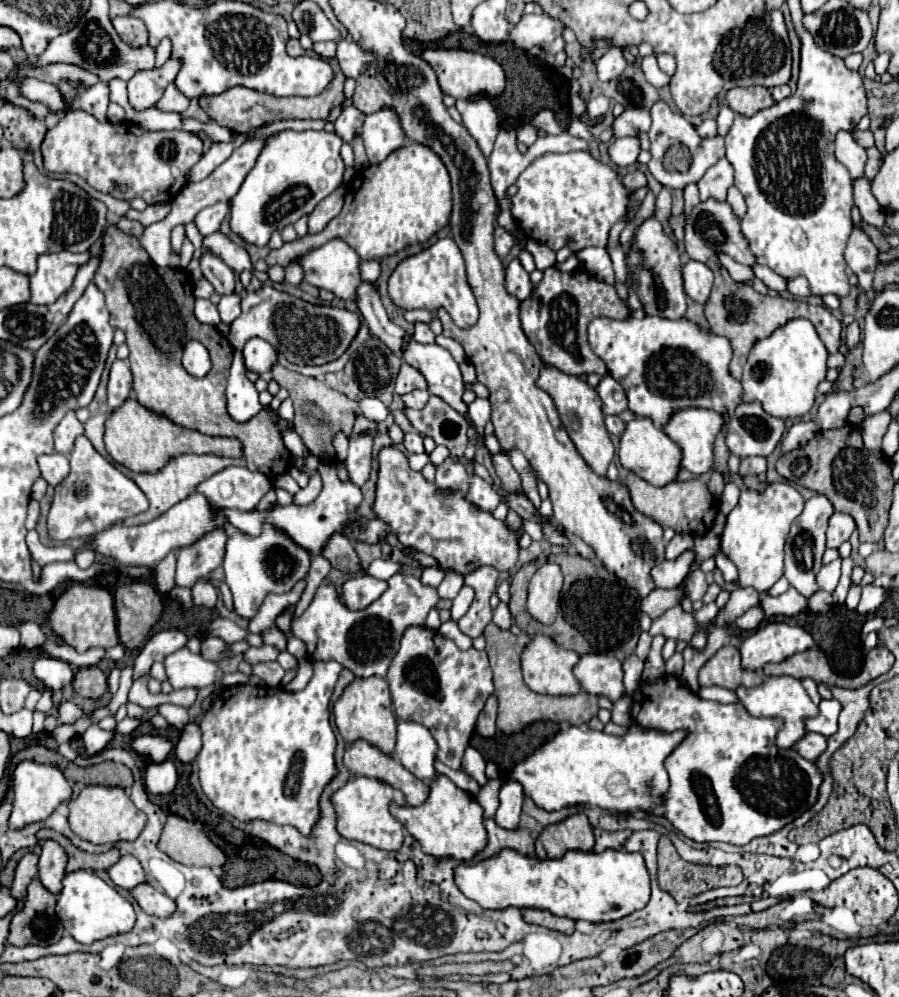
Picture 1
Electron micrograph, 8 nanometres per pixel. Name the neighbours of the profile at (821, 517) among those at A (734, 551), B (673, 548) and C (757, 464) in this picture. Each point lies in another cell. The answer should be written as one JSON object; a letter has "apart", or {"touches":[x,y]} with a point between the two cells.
{"A":{"touches":[788,534]},"B":"apart","C":"apart"}

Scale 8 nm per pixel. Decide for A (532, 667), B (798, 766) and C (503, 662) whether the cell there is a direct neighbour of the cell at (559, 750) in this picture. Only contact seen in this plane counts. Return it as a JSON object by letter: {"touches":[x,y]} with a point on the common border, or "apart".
{"A":"apart","B":{"touches":[669,755]},"C":{"touches":[577,725]}}

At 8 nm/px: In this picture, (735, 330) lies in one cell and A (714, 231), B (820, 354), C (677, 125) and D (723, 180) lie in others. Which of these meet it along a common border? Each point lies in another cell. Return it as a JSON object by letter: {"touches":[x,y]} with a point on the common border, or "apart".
{"A":{"touches":[695,231]},"B":{"touches":[779,327]},"C":{"touches":[688,183]},"D":{"touches":[698,191]}}

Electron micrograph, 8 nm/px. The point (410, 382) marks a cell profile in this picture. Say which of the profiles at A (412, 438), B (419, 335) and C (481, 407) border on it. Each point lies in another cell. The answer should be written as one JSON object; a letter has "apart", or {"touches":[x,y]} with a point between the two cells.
{"A":"apart","B":"apart","C":"apart"}

